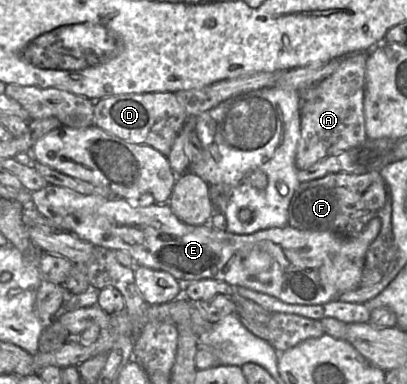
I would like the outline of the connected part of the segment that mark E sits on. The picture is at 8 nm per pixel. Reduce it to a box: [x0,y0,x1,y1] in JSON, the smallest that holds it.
[29,184,381,305]

